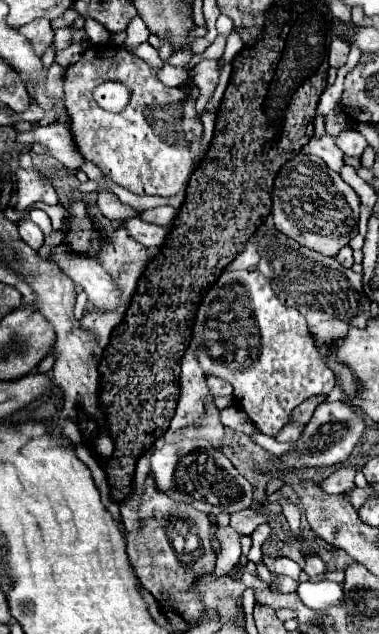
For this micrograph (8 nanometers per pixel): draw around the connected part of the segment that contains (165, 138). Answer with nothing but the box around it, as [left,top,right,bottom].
[64,46,202,196]

